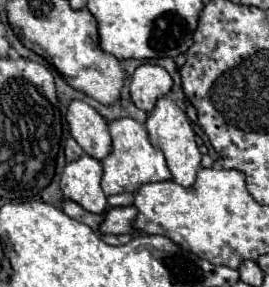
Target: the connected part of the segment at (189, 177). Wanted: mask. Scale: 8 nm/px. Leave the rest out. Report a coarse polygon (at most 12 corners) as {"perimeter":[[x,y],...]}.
{"perimeter":[[160,97],[146,119],[172,179],[190,187],[202,154],[186,113]]}

